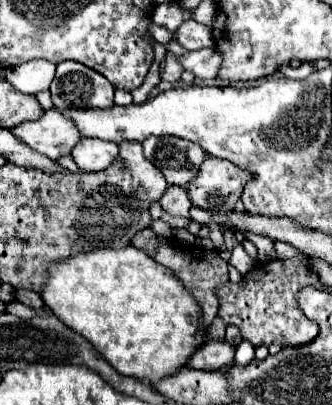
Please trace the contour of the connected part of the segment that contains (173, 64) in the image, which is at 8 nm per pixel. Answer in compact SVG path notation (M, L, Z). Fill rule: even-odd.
M167 52L167 56L161 60L161 80L177 82L181 74L183 74L183 66L179 64L179 60L175 60L171 52Z

